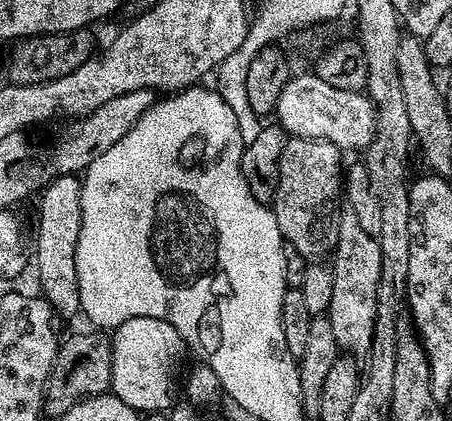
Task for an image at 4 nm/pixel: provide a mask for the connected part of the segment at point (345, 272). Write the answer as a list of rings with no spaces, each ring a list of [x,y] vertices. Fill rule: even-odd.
[[[341,209],[338,244],[330,265],[334,276],[334,292],[330,295],[330,308],[326,317],[330,320],[330,328],[334,328],[334,340],[340,345],[341,351],[349,355],[367,355],[372,348],[374,320],[378,312],[382,252],[377,235],[363,230],[352,209]]]

